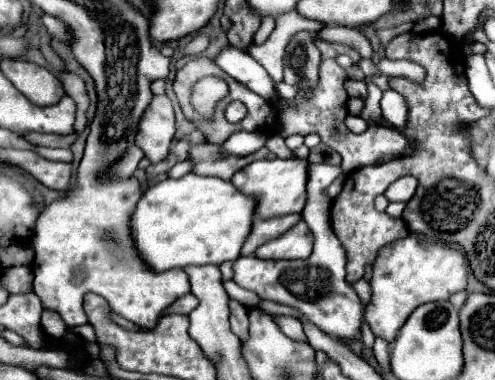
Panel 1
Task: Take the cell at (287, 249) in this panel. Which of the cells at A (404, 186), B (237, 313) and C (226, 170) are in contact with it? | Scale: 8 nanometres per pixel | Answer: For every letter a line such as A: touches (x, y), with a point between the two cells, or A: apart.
A: apart
B: apart
C: apart

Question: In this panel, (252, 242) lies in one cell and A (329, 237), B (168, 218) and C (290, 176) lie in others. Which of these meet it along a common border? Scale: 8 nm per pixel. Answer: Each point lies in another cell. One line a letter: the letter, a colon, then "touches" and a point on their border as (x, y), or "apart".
A: touches (247, 256)
B: touches (246, 237)
C: touches (277, 216)

